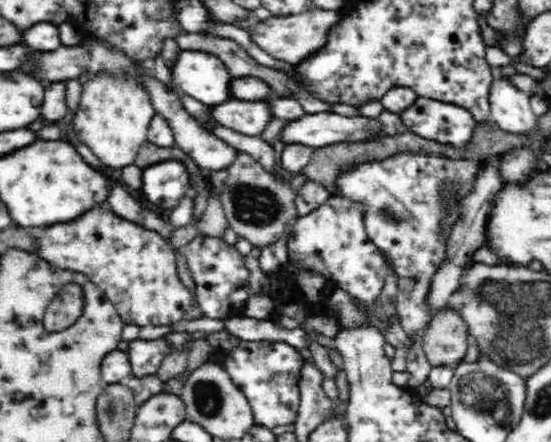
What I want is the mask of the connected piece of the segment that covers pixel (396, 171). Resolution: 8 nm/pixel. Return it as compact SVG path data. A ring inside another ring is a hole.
M399 151L388 158L372 159L369 162L363 162L360 166L351 166L349 170L345 170L338 177L338 192L341 196L353 200L363 208L369 239L377 245L380 251L389 253L389 257L393 261L393 269L399 277L401 291L396 293L396 299L399 299L396 311L400 315L400 322L405 333L412 340L412 348L409 349L406 356L406 372L409 374L407 383L405 383L406 387L417 388L427 384L428 381L432 367L425 358L421 341L432 320L431 304L427 300L431 295L431 281L439 271L440 265L447 259L449 229L451 229L453 221L460 218L460 204L463 203L464 197L468 195L476 181L479 165L473 160L445 158L443 155L421 154L419 151ZM445 187L450 187L456 193L457 199L457 203L452 207L453 211L449 211L449 213L446 213L443 204L441 204L441 191Z

